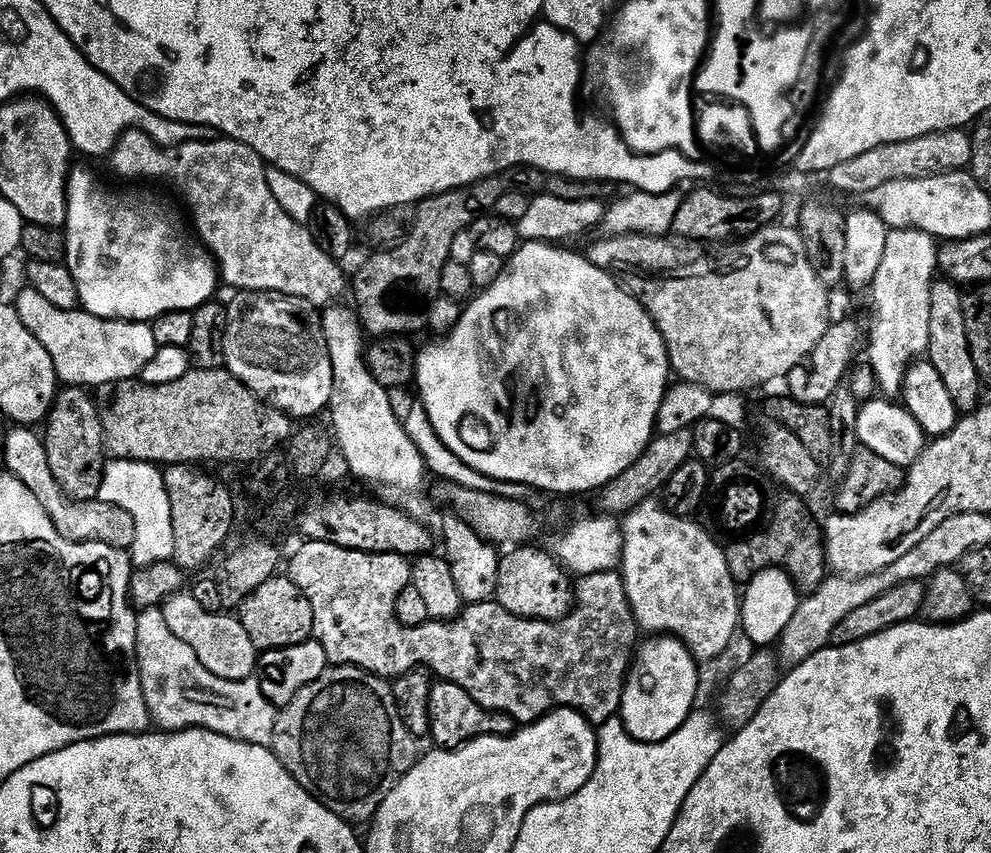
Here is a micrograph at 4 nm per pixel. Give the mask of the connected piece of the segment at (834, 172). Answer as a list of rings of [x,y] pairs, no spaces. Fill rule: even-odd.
[[[967,131],[931,132],[922,138],[890,142],[886,146],[866,150],[866,154],[850,158],[850,162],[838,162],[838,166],[827,172],[826,180],[830,187],[837,188],[840,192],[849,192],[852,196],[864,198],[878,186],[886,186],[886,182],[926,178],[935,176],[938,172],[958,172],[967,169],[971,162],[972,137]]]

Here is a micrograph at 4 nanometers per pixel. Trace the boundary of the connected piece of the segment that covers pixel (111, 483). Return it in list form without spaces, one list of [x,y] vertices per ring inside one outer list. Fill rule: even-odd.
[[[109,459],[104,465],[98,500],[111,507],[120,507],[134,518],[137,538],[130,549],[133,565],[147,566],[153,562],[168,562],[175,557],[170,498],[164,485],[163,471],[157,465],[145,464],[143,460]]]

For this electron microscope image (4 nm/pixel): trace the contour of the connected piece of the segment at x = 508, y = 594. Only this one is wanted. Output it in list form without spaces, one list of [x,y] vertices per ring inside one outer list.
[[[516,546],[508,553],[500,556],[498,566],[498,578],[496,579],[495,603],[499,607],[505,608],[510,614],[524,616],[528,620],[562,620],[568,615],[570,605],[574,600],[574,584],[569,573],[562,567],[560,560],[555,555],[547,556],[544,552],[539,552],[536,548],[529,546]]]

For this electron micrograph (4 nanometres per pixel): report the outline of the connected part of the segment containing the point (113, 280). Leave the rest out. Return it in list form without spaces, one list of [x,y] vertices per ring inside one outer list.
[[[79,166],[73,167],[68,173],[68,209],[66,210],[66,222],[62,229],[62,252],[66,259],[66,266],[78,286],[80,295],[79,307],[89,312],[91,316],[97,316],[103,320],[134,320],[137,322],[151,322],[167,312],[192,312],[209,303],[216,292],[218,285],[218,269],[216,261],[212,259],[211,252],[200,243],[199,239],[191,231],[184,232],[180,220],[168,208],[163,208],[156,200],[147,200],[144,196],[119,196],[116,192],[104,192],[104,188],[87,172]]]

